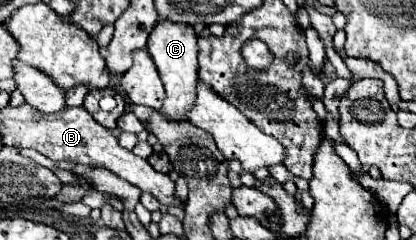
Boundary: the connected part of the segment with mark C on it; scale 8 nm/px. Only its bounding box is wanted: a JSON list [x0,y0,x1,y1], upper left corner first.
[148,19,196,119]

